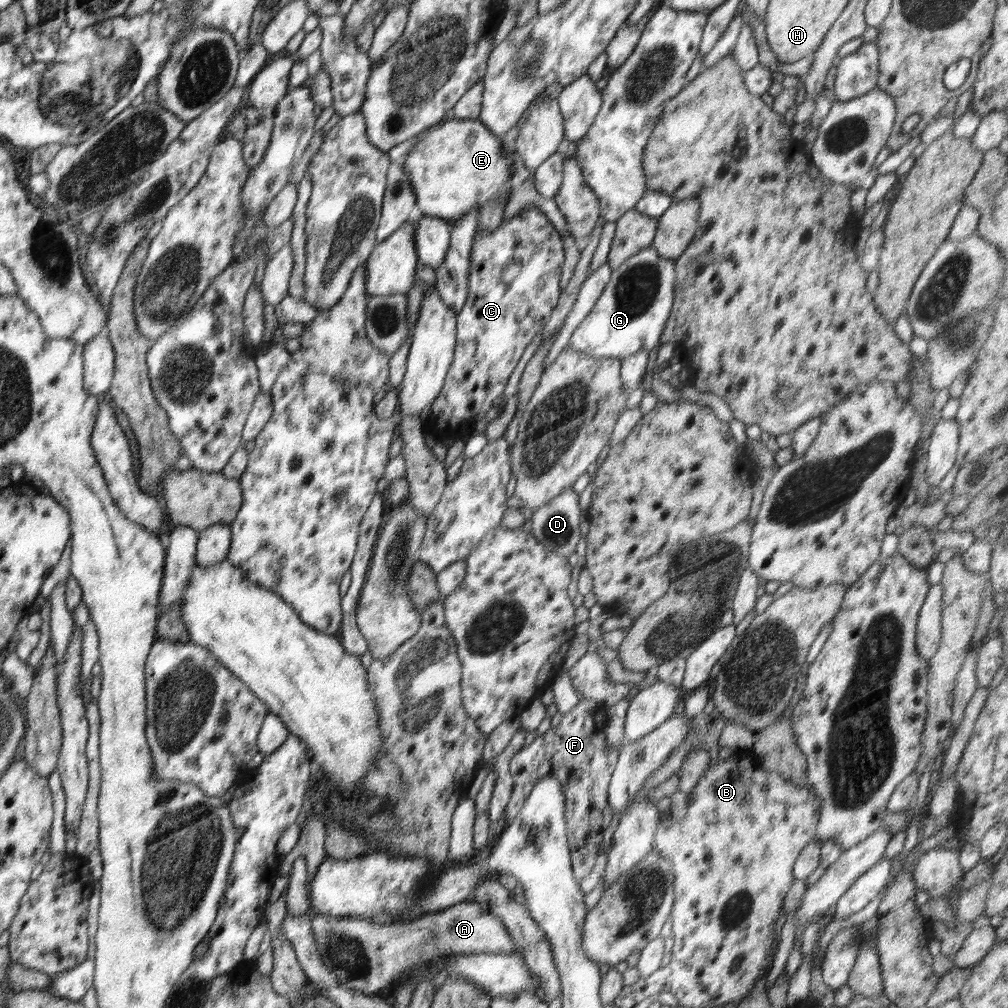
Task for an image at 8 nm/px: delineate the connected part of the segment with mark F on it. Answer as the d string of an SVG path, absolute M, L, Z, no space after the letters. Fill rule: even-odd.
M582 698L570 712L564 714L556 728L550 728L544 735L537 736L531 744L520 749L509 764L513 791L505 808L507 825L518 816L533 786L542 777L552 776L561 784L565 794L567 843L571 852L573 875L578 882L594 868L602 848L602 834L613 816L608 804L608 787L617 765L619 750L605 740L608 709L606 704Z

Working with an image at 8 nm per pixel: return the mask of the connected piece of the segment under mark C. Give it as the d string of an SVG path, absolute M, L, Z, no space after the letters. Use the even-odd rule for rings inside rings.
M535 205L523 208L514 218L505 220L505 223L492 232L475 234L470 256L468 296L463 307L456 312L456 346L453 359L441 394L431 405L428 416L428 420L434 422L440 442L448 439L466 440L475 430L477 422L492 416L492 402L505 390L525 348L549 321L551 312L559 301L564 257L560 233Z

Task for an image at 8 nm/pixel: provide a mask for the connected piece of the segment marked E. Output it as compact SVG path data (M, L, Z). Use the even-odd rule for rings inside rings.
M451 118L418 136L418 144L404 159L404 169L414 189L415 204L422 214L449 221L481 208L514 177L514 164L502 149L502 138L490 132L480 120Z

